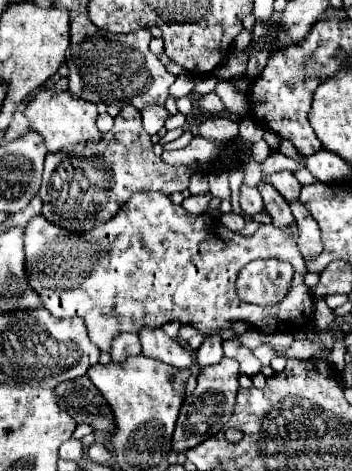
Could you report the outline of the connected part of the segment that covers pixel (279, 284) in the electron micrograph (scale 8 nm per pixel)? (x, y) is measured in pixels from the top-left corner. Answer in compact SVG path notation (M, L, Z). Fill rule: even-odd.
M255 259L237 277L237 295L255 305L279 303L291 289L293 267L279 259Z

